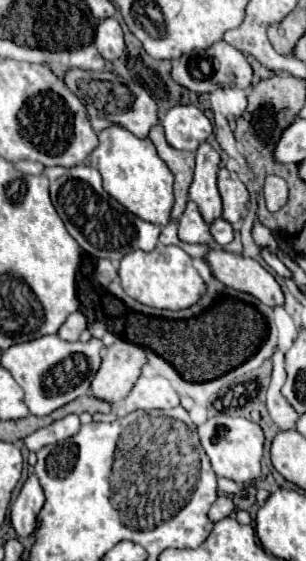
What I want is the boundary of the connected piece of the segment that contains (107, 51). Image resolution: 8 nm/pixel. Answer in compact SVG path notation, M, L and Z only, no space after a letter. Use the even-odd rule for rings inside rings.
M114 17L100 21L94 35L94 47L100 51L100 55L106 61L120 57L120 53L124 51L124 33Z

